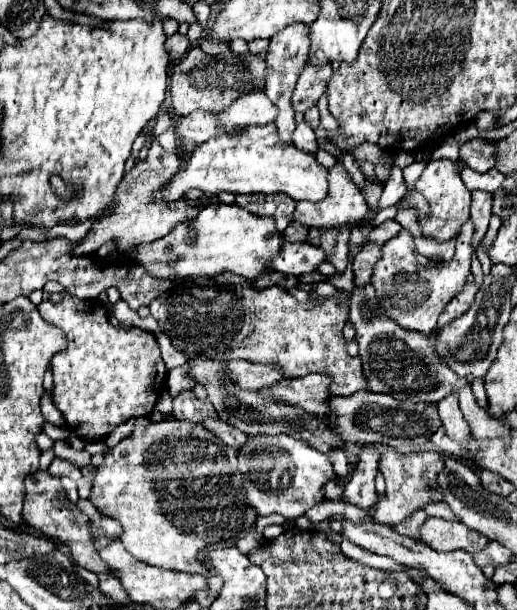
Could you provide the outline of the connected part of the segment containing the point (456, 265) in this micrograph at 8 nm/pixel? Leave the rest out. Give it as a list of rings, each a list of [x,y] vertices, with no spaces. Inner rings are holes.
[[[468,220],[458,234],[454,258],[440,266],[432,262],[428,264],[428,260],[416,252],[414,240],[408,230],[400,230],[392,240],[388,240],[382,246],[382,256],[374,264],[374,272],[372,272],[372,286],[376,290],[378,304],[382,306],[386,318],[394,320],[404,330],[432,334],[438,328],[436,324],[438,316],[444,312],[448,302],[462,292],[466,284],[466,278],[470,274],[470,258],[472,258],[472,246],[470,246],[472,234],[474,234],[474,224],[472,220]]]

